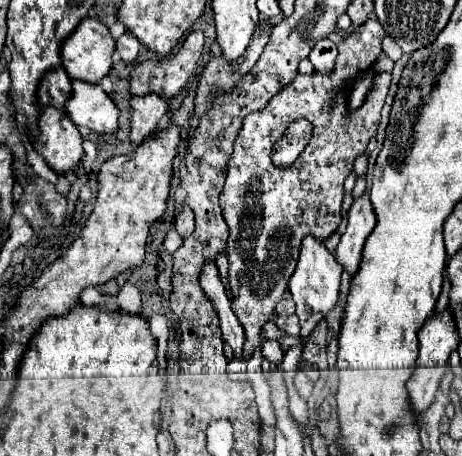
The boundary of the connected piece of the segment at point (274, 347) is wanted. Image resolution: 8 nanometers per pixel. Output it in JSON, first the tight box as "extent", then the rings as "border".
{"extent":[262,340,284,368],"border":[[[267,340],[264,343],[262,354],[264,358],[270,362],[271,368],[274,368],[274,366],[278,366],[278,364],[281,365],[284,356],[283,351],[275,340]]]}

